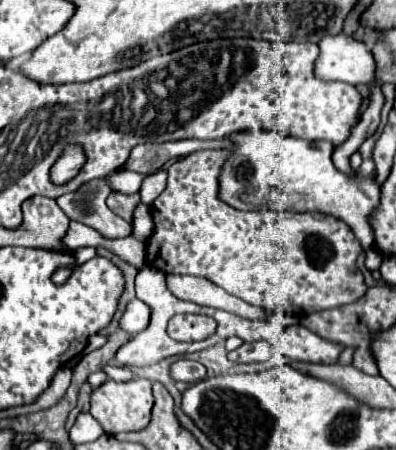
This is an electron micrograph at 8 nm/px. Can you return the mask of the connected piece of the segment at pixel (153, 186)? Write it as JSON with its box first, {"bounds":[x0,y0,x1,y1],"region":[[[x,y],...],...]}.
{"bounds":[141,173,167,207],"region":[[[155,173],[155,175],[149,175],[145,181],[143,181],[143,185],[141,185],[141,201],[147,205],[147,207],[151,207],[153,205],[153,201],[157,199],[157,195],[165,189],[165,185],[167,185],[167,173]]]}

